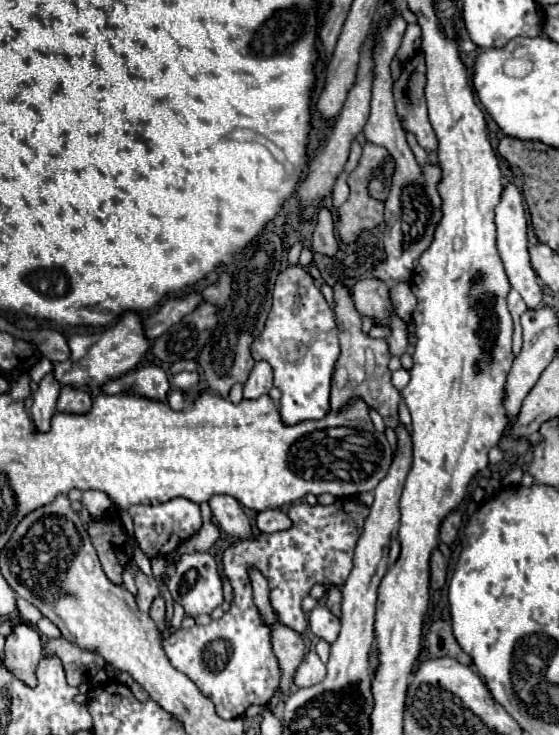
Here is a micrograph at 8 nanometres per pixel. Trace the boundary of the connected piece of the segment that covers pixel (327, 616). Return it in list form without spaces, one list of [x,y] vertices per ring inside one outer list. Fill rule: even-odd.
[[[328,607],[312,609],[308,615],[308,623],[312,633],[328,643],[334,643],[334,637],[338,637],[340,633],[340,619]]]

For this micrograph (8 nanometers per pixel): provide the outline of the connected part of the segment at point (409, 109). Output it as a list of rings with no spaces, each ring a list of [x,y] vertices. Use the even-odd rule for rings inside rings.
[[[414,55],[408,61],[408,69],[402,69],[400,77],[394,81],[392,93],[396,101],[396,111],[402,121],[406,133],[414,133],[420,147],[426,153],[436,151],[438,143],[434,131],[428,121],[426,101],[424,101],[424,83],[426,83],[426,67],[424,57]]]

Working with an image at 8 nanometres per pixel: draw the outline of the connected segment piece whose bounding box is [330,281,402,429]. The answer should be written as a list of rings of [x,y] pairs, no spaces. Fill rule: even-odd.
[[[338,281],[334,285],[334,315],[338,323],[338,337],[340,337],[340,357],[336,361],[336,371],[332,377],[332,393],[330,393],[330,409],[338,411],[342,409],[352,397],[362,397],[368,407],[378,409],[378,413],[384,417],[384,423],[388,427],[398,425],[398,403],[400,403],[400,391],[392,385],[392,371],[388,369],[390,353],[388,343],[384,339],[372,339],[368,333],[362,331],[362,317],[356,313],[356,305],[350,297],[350,289],[344,281]]]

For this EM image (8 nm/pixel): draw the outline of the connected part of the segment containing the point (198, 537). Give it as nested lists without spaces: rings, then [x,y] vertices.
[[[202,503],[202,519],[204,519],[204,525],[202,529],[190,537],[188,541],[184,541],[180,547],[178,547],[178,553],[184,555],[184,553],[204,553],[208,551],[220,537],[220,529],[214,525],[212,521],[212,509],[208,503]]]

